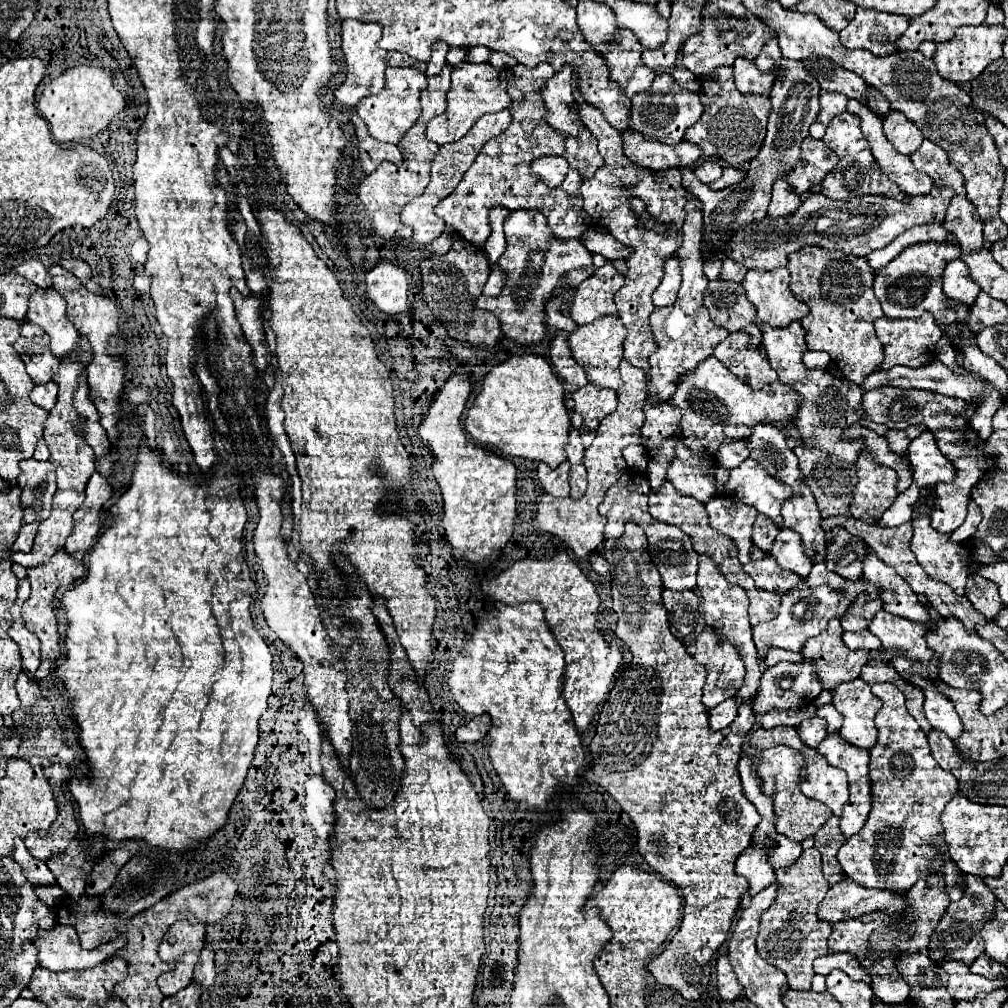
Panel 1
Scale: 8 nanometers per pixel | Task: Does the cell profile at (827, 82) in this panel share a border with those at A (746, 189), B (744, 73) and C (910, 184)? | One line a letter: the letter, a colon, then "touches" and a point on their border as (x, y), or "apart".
A: touches (810, 73)
B: apart
C: touches (858, 100)

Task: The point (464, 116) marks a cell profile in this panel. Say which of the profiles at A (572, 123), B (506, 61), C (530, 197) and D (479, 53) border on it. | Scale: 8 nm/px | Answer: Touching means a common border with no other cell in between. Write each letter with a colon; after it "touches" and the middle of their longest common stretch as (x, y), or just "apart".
A: apart
B: touches (495, 67)
C: touches (506, 89)
D: touches (476, 63)

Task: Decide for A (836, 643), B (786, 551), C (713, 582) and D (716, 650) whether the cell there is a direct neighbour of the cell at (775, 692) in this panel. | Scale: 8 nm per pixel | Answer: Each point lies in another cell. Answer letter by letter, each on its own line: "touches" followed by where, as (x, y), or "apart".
A: touches (815, 672)
B: apart
C: touches (760, 683)
D: apart

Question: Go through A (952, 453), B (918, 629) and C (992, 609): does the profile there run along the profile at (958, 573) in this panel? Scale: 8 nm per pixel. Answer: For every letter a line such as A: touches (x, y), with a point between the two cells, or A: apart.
A: touches (935, 529)
B: apart
C: touches (965, 584)

